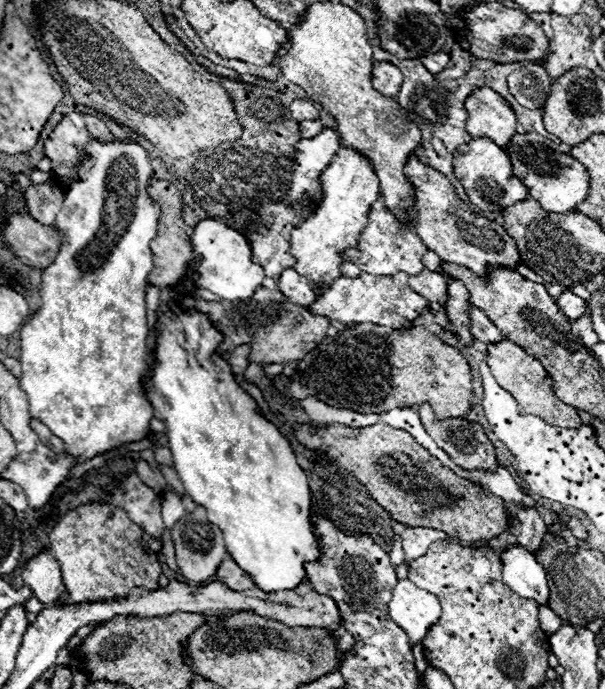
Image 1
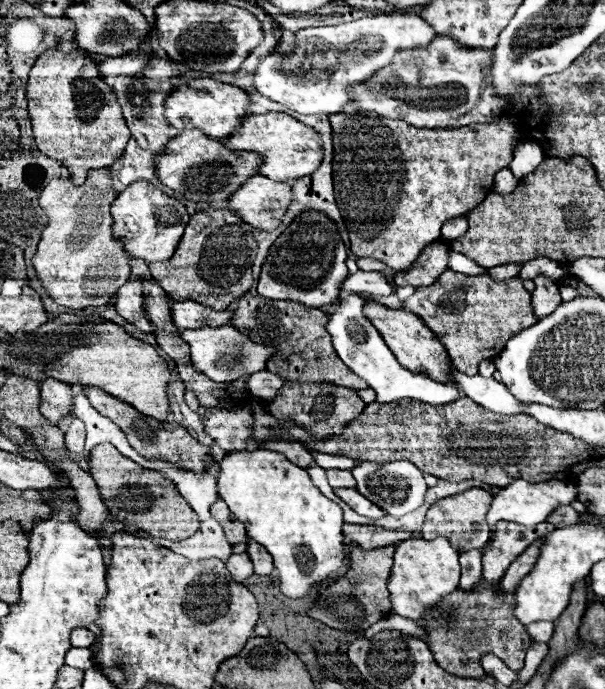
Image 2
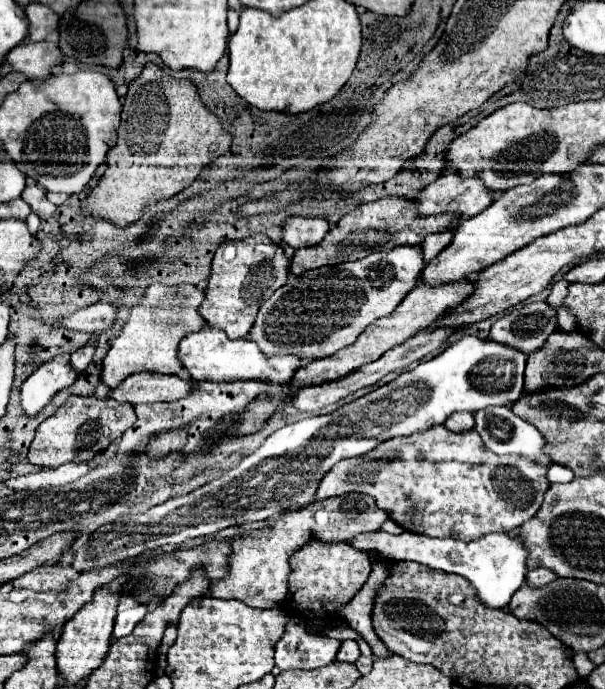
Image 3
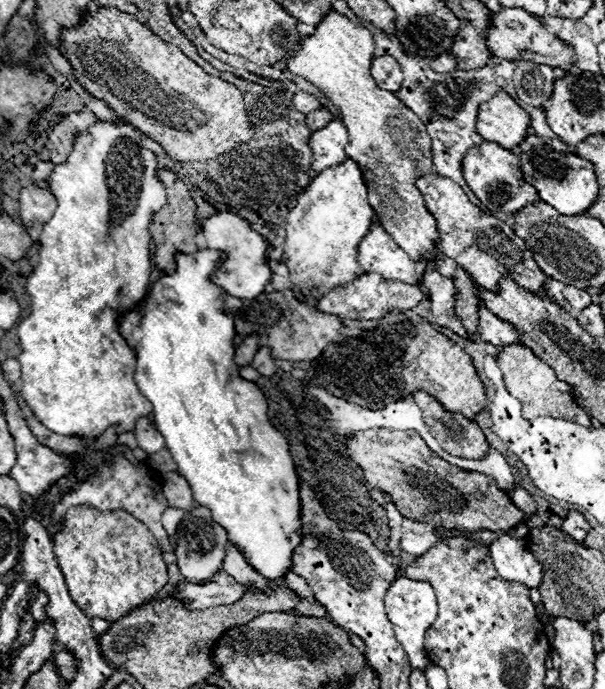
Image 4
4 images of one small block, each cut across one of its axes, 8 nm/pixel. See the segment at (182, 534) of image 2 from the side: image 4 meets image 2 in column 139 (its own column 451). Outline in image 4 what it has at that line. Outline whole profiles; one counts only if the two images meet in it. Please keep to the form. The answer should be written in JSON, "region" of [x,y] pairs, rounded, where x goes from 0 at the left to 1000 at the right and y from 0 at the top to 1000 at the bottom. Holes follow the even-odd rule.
{"region":[[[618,621],[592,627],[575,636],[575,659],[602,682],[605,697],[641,717],[671,752],[711,758],[714,763],[770,766],[777,772],[843,769],[866,755],[866,743],[817,702],[813,691],[770,685],[740,673],[684,624],[655,627],[645,621]]]}

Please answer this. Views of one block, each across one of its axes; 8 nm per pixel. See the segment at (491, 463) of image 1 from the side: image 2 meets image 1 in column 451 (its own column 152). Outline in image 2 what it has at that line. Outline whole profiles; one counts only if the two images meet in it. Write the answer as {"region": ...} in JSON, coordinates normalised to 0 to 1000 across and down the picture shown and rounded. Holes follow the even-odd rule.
{"region":[[[136,560],[136,566],[145,575],[149,586],[155,592],[162,592],[162,598],[169,598],[169,604],[188,610],[188,615],[195,615],[205,624],[215,647],[228,659],[235,659],[238,665],[268,665],[268,668],[298,673],[301,679],[311,679],[311,682],[321,682],[321,685],[334,685],[340,679],[340,673],[347,668],[344,665],[344,650],[331,647],[327,639],[321,633],[314,633],[314,627],[304,618],[281,615],[281,621],[278,621],[274,615],[268,615],[268,612],[261,612],[255,607],[245,607],[245,604],[231,601],[221,589],[215,589],[215,586],[208,586],[208,583],[202,583],[202,581],[182,575],[182,572],[175,572],[175,569],[165,569],[165,563]]]}

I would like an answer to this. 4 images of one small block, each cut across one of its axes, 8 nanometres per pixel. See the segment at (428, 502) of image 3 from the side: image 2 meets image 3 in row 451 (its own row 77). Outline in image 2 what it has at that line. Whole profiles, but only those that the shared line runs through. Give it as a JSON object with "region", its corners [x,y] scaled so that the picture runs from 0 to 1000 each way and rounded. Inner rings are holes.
{"region":[[[721,52],[704,70],[658,75],[648,93],[625,102],[612,116],[592,122],[592,128],[585,128],[582,154],[625,163],[638,171],[668,174],[688,186],[760,186],[770,180],[823,174],[836,163],[836,154],[830,145],[817,142],[817,134],[810,128],[810,96],[813,78],[807,73],[770,73],[760,70],[747,55]]]}

